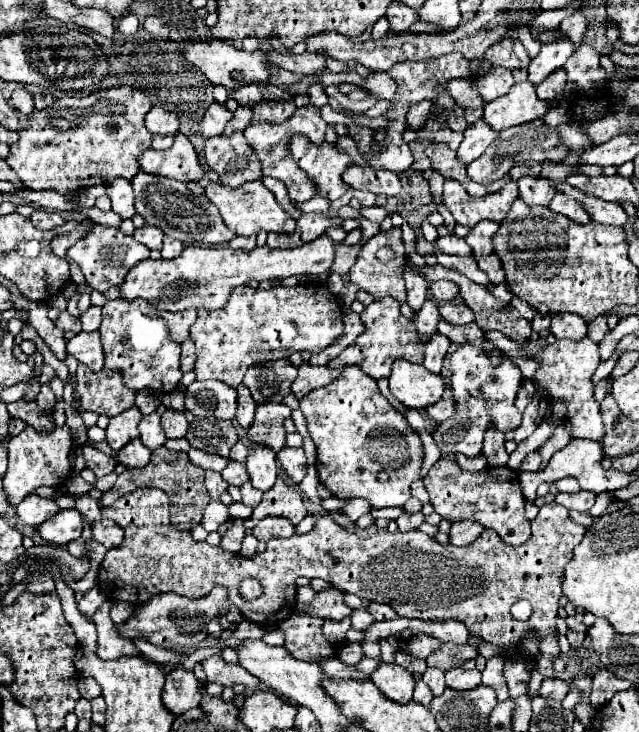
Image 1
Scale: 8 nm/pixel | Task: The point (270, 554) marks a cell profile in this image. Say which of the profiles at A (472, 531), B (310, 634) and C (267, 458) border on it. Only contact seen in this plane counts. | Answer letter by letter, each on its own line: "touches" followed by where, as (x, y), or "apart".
A: touches (466, 544)
B: touches (285, 618)
C: apart

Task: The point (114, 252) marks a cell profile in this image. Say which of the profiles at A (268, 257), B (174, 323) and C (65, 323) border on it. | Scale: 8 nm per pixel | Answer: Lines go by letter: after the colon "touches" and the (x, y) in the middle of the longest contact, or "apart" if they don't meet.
A: touches (131, 268)
B: apart
C: apart

